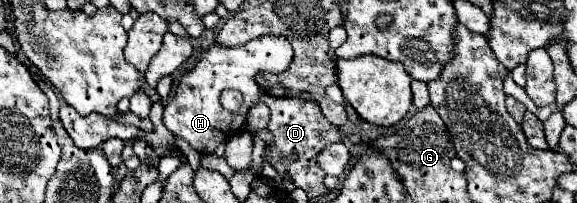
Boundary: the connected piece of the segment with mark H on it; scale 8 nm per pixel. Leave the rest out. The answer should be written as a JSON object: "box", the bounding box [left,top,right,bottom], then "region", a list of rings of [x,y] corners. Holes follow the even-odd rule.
{"box":[164,36,292,152],"region":[[[262,36],[256,40],[250,40],[244,46],[222,46],[212,44],[204,54],[202,60],[196,64],[192,72],[188,72],[178,88],[176,96],[166,102],[164,106],[164,126],[178,138],[186,140],[194,150],[198,152],[214,152],[216,144],[230,140],[230,136],[238,134],[244,128],[242,116],[238,112],[224,110],[220,104],[220,94],[226,88],[236,88],[244,94],[244,104],[252,106],[258,102],[262,88],[256,84],[254,76],[259,72],[278,74],[284,72],[292,62],[292,46],[282,36]],[[252,98],[252,100],[250,100]]]}

